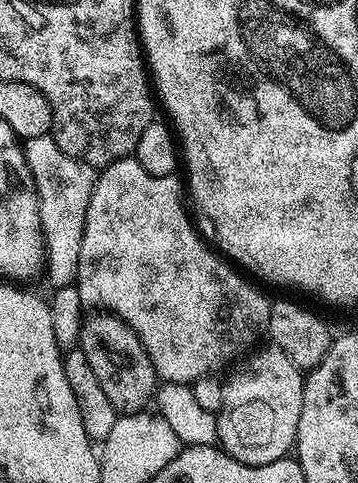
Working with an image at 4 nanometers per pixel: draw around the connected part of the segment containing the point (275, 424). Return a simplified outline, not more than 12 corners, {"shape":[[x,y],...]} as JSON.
{"shape":[[270,343],[227,372],[219,446],[253,467],[295,446],[305,383]]}

